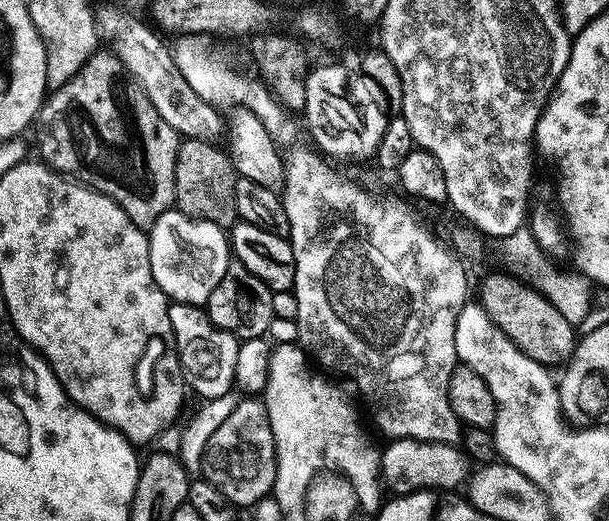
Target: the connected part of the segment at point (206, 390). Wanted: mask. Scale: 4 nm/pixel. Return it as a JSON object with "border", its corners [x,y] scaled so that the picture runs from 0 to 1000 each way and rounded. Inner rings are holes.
{"border":[[[279,580],[278,607],[284,626],[282,656],[297,691],[297,716],[309,749],[332,758],[328,764],[337,770],[378,756],[386,743],[386,685],[392,685],[396,668],[389,645],[355,628],[343,612],[342,595],[320,582]]]}

